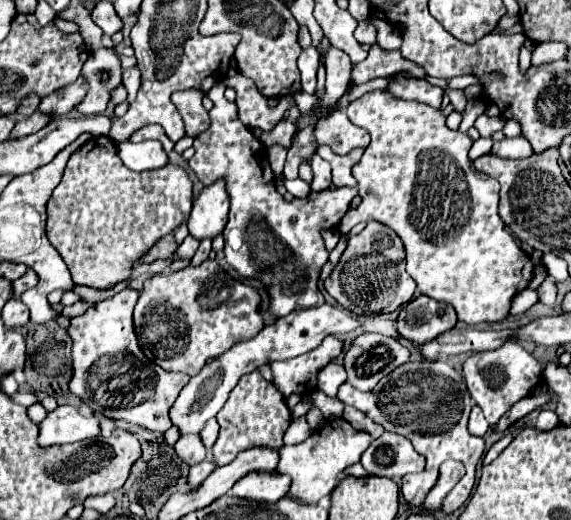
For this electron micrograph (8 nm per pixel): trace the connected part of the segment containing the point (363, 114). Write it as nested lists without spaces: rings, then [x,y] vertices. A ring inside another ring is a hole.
[[[386,91],[362,95],[346,107],[346,115],[352,123],[368,129],[372,141],[362,159],[352,167],[362,203],[346,213],[340,231],[348,233],[356,223],[366,223],[370,219],[388,225],[406,247],[406,271],[416,281],[422,295],[452,305],[458,321],[466,325],[506,319],[514,295],[530,285],[534,263],[528,253],[518,247],[498,215],[498,181],[476,171],[468,159],[472,139],[466,133],[448,129],[446,115],[440,109],[418,101],[396,99]]]

